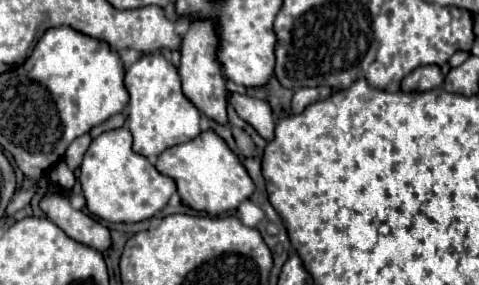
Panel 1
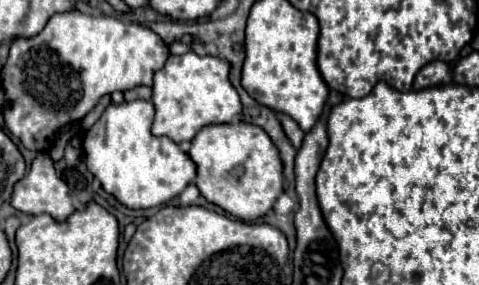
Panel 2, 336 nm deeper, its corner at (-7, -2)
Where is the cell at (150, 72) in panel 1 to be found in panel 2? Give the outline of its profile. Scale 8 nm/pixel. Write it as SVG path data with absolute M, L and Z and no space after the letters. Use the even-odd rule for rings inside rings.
M193 51L185 55L169 55L165 67L159 69L153 79L153 135L167 135L175 143L181 143L191 141L205 125L231 123L241 113L243 105L229 81L229 71L231 63L221 57L199 57Z

